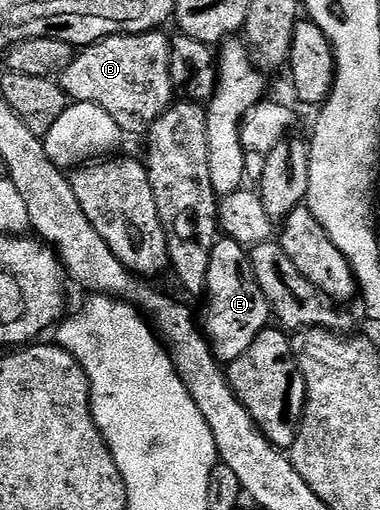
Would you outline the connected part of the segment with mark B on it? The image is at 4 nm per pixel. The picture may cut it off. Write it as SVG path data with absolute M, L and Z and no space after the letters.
M164 31L147 33L117 33L103 37L92 45L85 45L75 54L72 62L58 76L60 86L73 102L85 101L102 107L118 123L125 134L143 134L156 122L174 101L174 90L171 83L170 53L172 42Z

